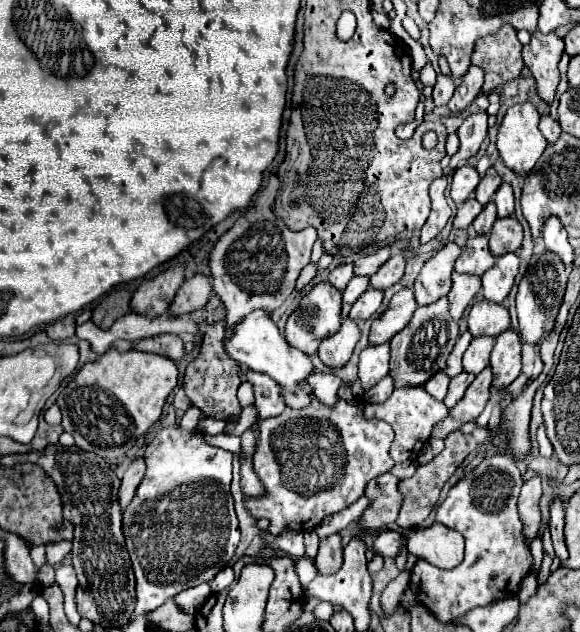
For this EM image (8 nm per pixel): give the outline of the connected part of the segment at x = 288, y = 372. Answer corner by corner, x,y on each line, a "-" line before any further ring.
267,312
247,314
239,324
235,324
233,334
231,334
229,340
223,342
223,348
225,348
227,356
237,360
241,366
269,374
273,380
277,380
285,388
283,396
285,396
287,406
305,408
309,404
309,396
303,390
299,390
297,382
305,380
313,372
311,358
305,352
299,352
297,348
291,348
285,342
285,338
281,336
281,332
275,326
275,322
271,320
271,316
267,316

